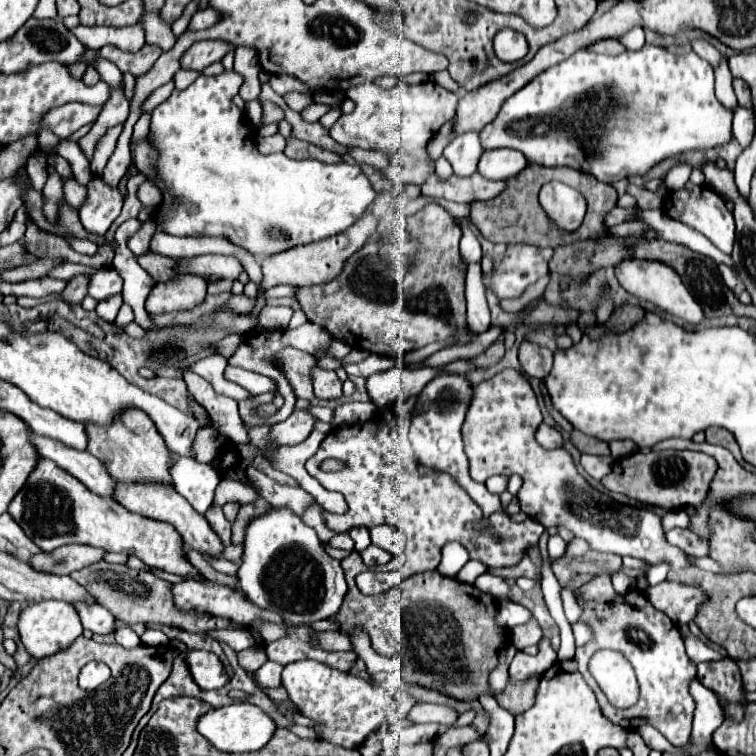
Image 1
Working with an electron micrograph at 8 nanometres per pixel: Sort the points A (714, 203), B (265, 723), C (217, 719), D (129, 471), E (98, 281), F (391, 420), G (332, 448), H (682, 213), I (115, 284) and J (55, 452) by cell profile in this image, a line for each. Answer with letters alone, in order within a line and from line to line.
A H
B C
D
E I
F G
J

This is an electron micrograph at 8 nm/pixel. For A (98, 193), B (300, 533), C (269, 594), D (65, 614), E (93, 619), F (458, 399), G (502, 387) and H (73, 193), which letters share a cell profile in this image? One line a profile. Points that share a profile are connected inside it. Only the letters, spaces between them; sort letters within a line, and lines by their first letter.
A
B C
D
E
F
G
H

